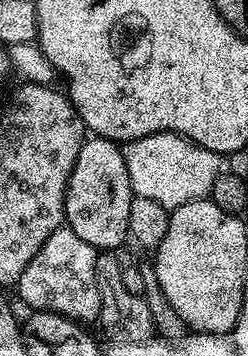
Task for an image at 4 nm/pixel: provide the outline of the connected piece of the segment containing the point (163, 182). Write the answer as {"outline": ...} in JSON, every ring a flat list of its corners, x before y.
{"outline":[[158,132,147,135,128,141,122,149,132,193,156,200,170,210,208,197,213,182,223,171,222,153,207,150,179,133]]}

